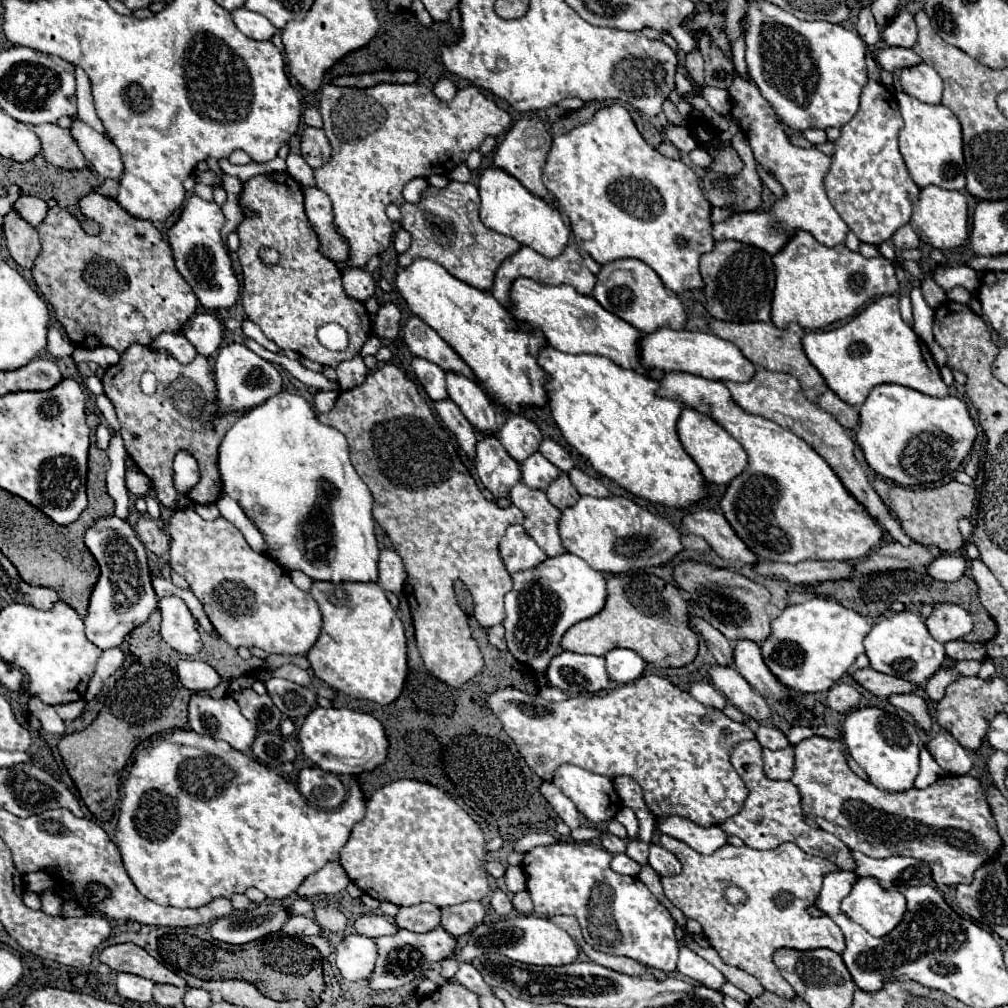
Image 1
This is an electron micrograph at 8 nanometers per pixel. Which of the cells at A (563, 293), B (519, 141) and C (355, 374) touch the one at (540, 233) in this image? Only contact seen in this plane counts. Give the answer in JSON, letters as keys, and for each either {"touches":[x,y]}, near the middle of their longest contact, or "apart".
{"A":"apart","B":{"touches":[517,180]},"C":"apart"}

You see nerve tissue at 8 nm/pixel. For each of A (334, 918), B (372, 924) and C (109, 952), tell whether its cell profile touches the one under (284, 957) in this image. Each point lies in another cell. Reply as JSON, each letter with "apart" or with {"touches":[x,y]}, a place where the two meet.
{"A":"apart","B":"apart","C":{"touches":[146,952]}}

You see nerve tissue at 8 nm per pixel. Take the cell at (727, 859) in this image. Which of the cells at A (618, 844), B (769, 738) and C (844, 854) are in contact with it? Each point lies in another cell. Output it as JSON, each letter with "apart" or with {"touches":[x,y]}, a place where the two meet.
{"A":"apart","B":"apart","C":{"touches":[798,848]}}

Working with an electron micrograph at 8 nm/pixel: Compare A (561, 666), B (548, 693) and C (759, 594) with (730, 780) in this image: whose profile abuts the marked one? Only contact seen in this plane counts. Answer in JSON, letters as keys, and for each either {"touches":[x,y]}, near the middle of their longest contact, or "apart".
{"A":{"touches":[591,694]},"B":{"touches":[551,700]},"C":"apart"}

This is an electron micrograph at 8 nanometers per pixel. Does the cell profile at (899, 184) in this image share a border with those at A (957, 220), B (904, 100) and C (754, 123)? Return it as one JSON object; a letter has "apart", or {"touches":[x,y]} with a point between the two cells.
{"A":{"touches":[913,206]},"B":{"touches":[898,145]},"C":{"touches":[830,199]}}

